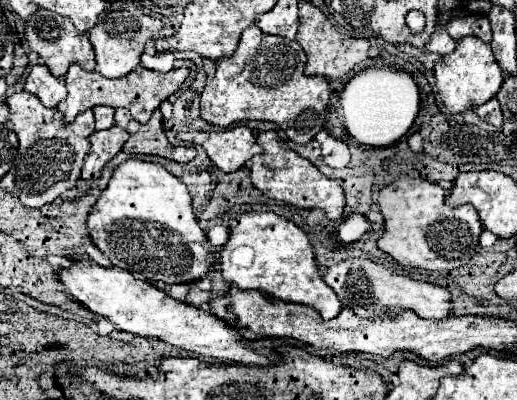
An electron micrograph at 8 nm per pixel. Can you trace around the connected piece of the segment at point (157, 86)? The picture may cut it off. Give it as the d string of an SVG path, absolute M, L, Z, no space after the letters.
M72 64L68 74L66 74L66 88L68 88L68 98L58 104L60 112L64 114L66 122L72 122L80 112L106 104L112 108L128 108L132 118L138 120L140 124L146 124L152 116L152 112L170 96L174 94L182 82L188 78L188 68L178 68L178 70L170 70L166 74L156 72L156 70L148 70L144 66L136 66L126 78L118 78L118 80L110 80L110 78L102 78L98 72L86 72L84 68L80 68L78 64Z

